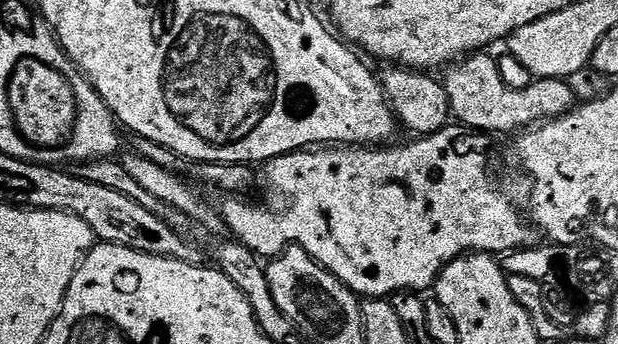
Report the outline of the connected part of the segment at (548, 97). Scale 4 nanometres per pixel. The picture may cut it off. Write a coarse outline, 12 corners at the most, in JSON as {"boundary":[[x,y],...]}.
{"boundary":[[473,52],[442,81],[451,117],[489,136],[561,118],[563,78],[506,88],[496,58]]}

